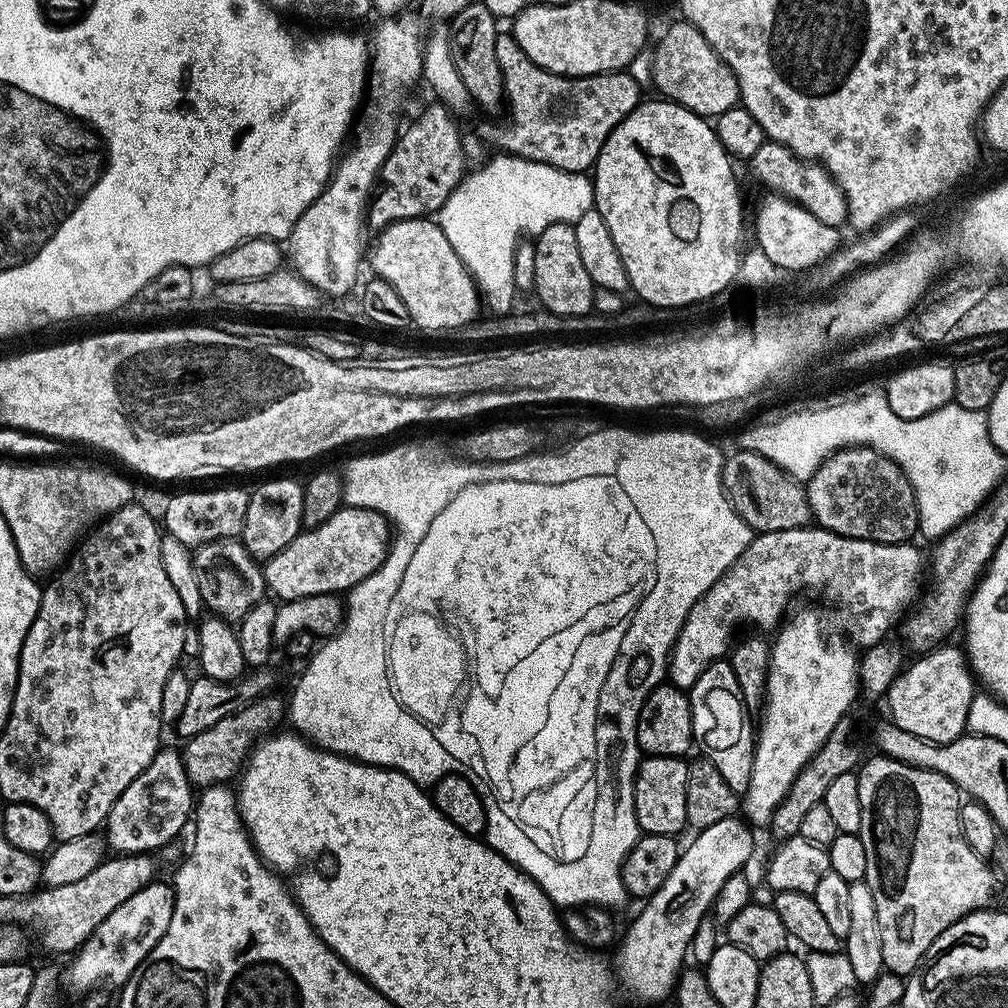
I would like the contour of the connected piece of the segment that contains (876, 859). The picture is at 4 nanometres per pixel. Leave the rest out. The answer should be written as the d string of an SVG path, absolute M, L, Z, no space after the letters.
M876 754L873 760L865 759L858 772L858 799L862 801L862 826L858 835L862 838L862 846L866 846L866 874L863 883L870 886L870 894L874 894L874 910L878 910L878 931L882 934L882 962L885 969L893 972L895 976L907 978L920 967L924 961L924 955L934 946L934 938L942 934L954 922L958 922L963 916L969 916L971 912L978 912L989 907L992 895L996 892L996 876L987 859L980 857L967 844L960 825L960 807L962 805L962 793L954 782L950 782L942 774L931 772L928 768L915 768L909 764L903 764L897 760L891 760L883 754Z

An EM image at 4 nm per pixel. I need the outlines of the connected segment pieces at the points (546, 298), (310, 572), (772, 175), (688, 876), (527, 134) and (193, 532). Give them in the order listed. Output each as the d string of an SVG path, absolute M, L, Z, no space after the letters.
M551 224L534 240L534 296L541 300L543 311L559 316L588 316L593 311L594 285L582 258L578 254L578 241L574 239L571 224Z
M341 506L322 526L304 528L290 546L278 550L278 554L267 560L263 565L267 591L280 602L306 598L310 594L347 593L382 566L389 543L390 525L382 513Z
M765 139L758 149L758 154L750 161L752 172L768 187L769 193L785 196L795 204L801 204L818 222L826 222L826 226L839 229L848 219L848 200L838 186L838 182L831 176L823 164L810 160L801 160L795 156L785 144Z
M739 815L730 818L722 818L722 822L714 822L714 826L706 826L695 833L696 836L681 851L674 870L670 870L670 878L662 882L657 892L649 896L644 908L636 916L636 921L628 928L624 941L620 944L620 953L616 956L616 976L620 984L636 1000L644 1004L660 1004L664 999L671 997L676 991L676 979L680 977L685 967L684 955L688 952L688 943L696 936L700 923L712 910L712 904L716 901L718 890L722 890L722 884L726 878L741 871L744 863L752 856L753 829Z
M500 34L496 37L496 53L498 54L498 66L504 71L504 98L506 101L506 113L508 112L508 121L500 124L497 128L492 128L488 132L488 136L497 144L501 153L509 156L521 156L527 160L534 162L542 162L554 166L558 170L566 170L567 172L583 172L587 173L589 169L595 165L598 154L602 150L602 146L606 142L606 138L610 138L610 134L618 126L618 122L622 122L622 118L626 118L642 103L642 95L640 96L640 84L631 76L631 71L622 72L603 72L597 76L559 76L550 70L542 70L534 62L530 62L530 58L526 58L526 54L522 54L522 46L518 46L518 42L511 34Z
M200 488L197 492L176 492L164 508L162 528L167 535L178 538L189 550L200 548L215 540L239 537L246 522L250 492L244 488Z

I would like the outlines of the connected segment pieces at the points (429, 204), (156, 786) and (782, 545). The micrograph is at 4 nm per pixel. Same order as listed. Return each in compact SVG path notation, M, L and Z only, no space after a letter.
M432 102L432 105L405 132L403 129L399 133L395 146L380 168L378 191L371 197L366 209L366 224L369 229L373 228L373 233L383 232L394 222L419 220L439 213L446 198L460 185L460 181L469 171L470 163L468 164L468 156L464 153L464 140L460 137L460 128L455 123L459 124L450 118L450 113L443 104Z
M168 746L161 747L150 766L146 766L146 770L138 774L138 778L134 778L114 802L106 821L107 847L122 856L155 853L171 845L187 824L189 827L193 816L194 786L184 769L183 755L177 749L175 752Z
M819 526L795 528L794 530L778 530L777 532L761 532L753 535L750 546L730 565L726 574L694 602L678 638L672 644L668 658L667 679L675 688L690 690L694 682L716 660L725 659L737 639L736 631L743 624L757 624L762 631L771 633L779 629L786 613L788 603L795 592L803 588L820 588L825 584L832 600L844 611L848 619L848 636L857 649L872 648L881 643L888 631L901 623L902 617L913 607L912 599L920 588L920 571L925 571L926 556L915 548L915 543L887 544L862 538L850 538L842 534L834 534Z

